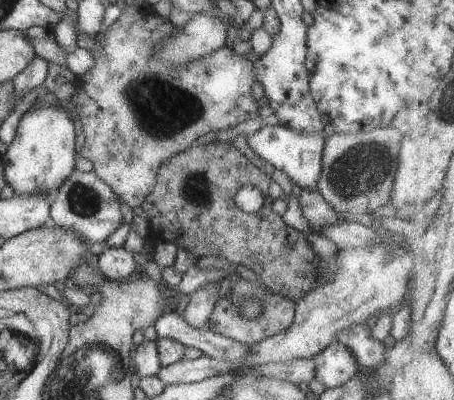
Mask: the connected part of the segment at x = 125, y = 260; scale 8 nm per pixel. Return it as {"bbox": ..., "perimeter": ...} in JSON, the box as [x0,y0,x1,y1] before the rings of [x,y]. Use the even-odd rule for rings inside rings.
{"bbox":[96,244,134,282],"perimeter":[[[122,244],[105,246],[96,259],[97,270],[107,280],[121,282],[134,271],[134,257]]]}

